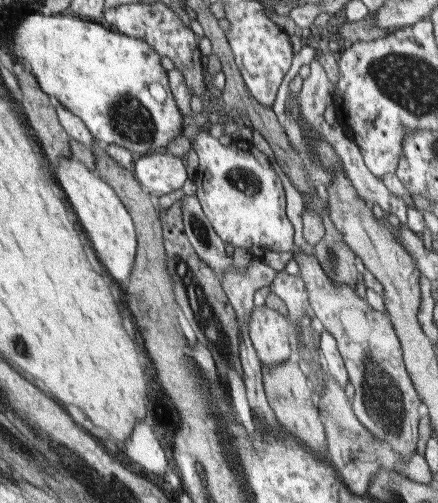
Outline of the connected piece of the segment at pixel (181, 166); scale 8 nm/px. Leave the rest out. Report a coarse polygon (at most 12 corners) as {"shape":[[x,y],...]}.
{"shape":[[142,155],[133,173],[154,199],[188,179],[185,159]]}

